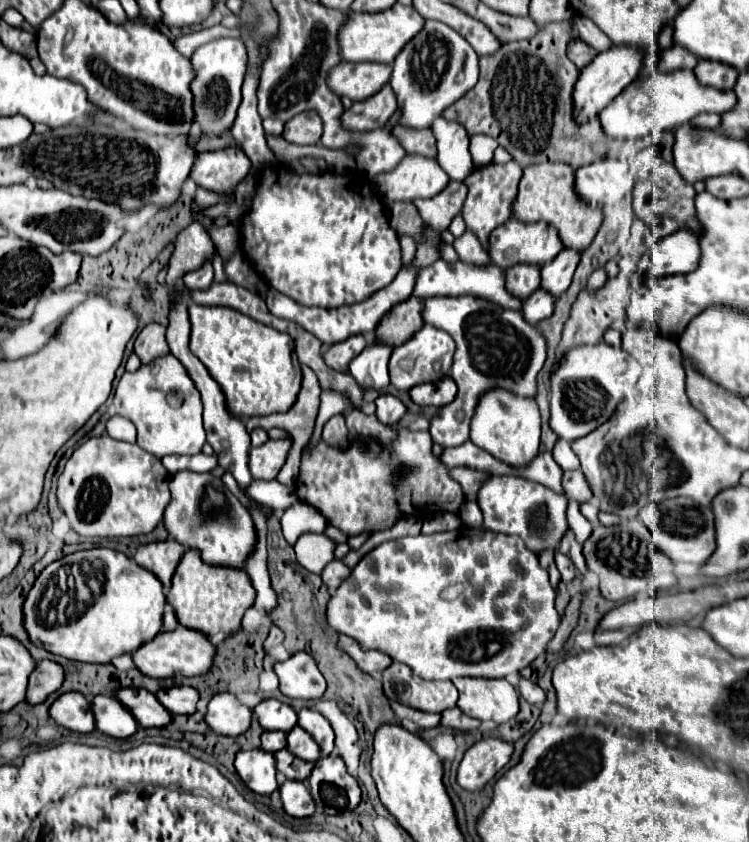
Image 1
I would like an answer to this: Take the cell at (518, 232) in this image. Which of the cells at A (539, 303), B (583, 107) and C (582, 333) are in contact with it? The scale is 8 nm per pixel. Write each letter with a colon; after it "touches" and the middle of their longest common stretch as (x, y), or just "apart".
A: apart
B: apart
C: apart

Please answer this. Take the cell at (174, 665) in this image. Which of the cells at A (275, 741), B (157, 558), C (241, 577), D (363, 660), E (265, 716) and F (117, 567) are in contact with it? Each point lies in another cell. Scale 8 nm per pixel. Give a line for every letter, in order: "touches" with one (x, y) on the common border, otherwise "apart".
A: apart
B: apart
C: touches (195, 629)
D: apart
E: apart
F: touches (147, 641)

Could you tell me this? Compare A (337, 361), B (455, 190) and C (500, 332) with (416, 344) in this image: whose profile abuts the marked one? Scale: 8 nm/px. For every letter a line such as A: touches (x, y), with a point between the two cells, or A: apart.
A: apart
B: apart
C: touches (451, 337)

